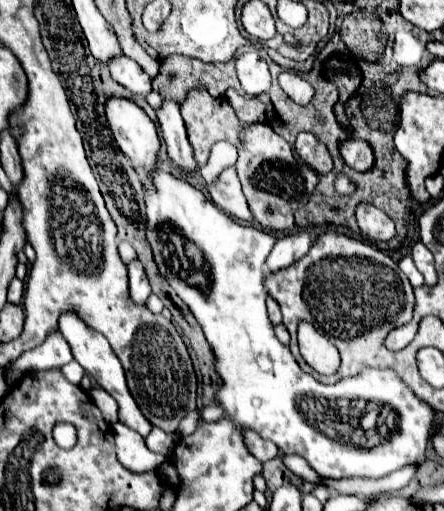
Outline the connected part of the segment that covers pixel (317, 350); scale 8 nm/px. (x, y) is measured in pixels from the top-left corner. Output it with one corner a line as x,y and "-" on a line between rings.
309,322
299,324
299,348
305,362
321,374
335,374
339,368
337,348
325,340

